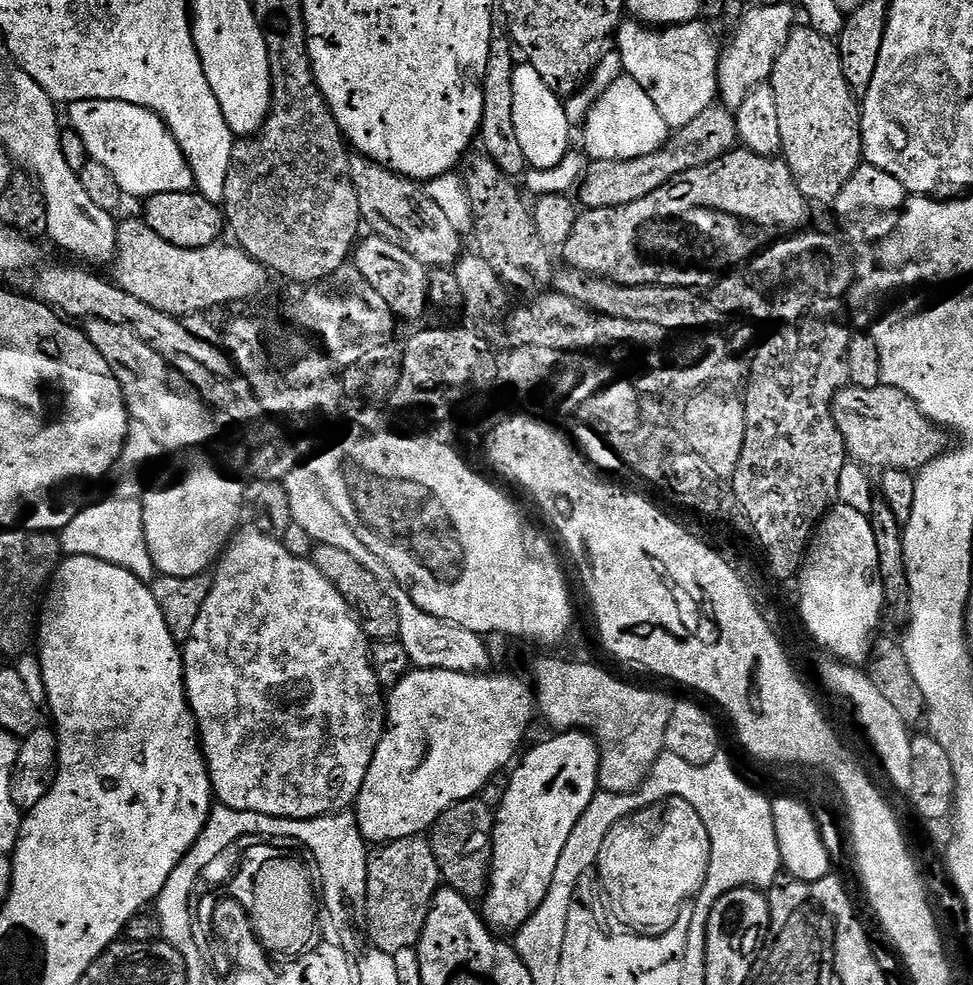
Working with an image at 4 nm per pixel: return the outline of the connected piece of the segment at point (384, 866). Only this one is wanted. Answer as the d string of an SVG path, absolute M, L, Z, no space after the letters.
M423 835L394 840L377 847L368 858L368 936L383 952L416 948L432 909L432 900L440 891L440 867L431 843Z

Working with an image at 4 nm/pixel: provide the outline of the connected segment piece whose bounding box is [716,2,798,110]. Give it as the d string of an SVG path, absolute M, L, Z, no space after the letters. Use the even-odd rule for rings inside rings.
M784 2L774 6L761 3L757 8L749 7L744 17L735 25L736 33L732 41L720 54L720 65L716 71L716 90L718 100L723 107L735 110L750 98L750 94L760 84L771 81L774 62L786 46L793 28L797 27L797 9ZM796 11L796 12L795 12Z

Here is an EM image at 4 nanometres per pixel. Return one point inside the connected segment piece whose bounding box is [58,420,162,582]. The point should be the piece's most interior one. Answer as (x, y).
(115, 532)

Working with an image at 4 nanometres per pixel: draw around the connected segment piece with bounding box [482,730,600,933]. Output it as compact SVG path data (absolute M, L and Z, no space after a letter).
M579 730L561 732L553 737L553 740L544 740L537 748L523 753L524 761L522 756L515 765L516 773L511 773L506 798L494 816L492 875L488 877L488 890L482 897L482 915L493 929L501 933L521 928L532 917L534 910L542 906L546 890L550 890L554 870L558 867L558 858L562 858L562 850L570 834L580 826L582 814L588 812L590 802L598 795L600 749L596 747L595 740Z

